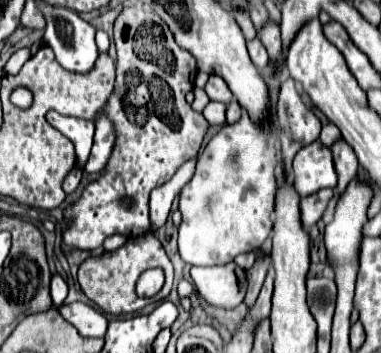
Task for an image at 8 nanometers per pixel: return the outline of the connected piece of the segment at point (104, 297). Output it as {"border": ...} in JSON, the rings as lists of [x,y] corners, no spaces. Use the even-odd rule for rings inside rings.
{"border":[[[144,233],[140,237],[132,237],[126,241],[126,245],[122,245],[120,249],[116,251],[106,251],[102,255],[94,255],[94,257],[88,257],[82,265],[80,265],[80,271],[78,271],[78,283],[84,291],[84,295],[94,301],[104,313],[110,313],[110,315],[124,315],[124,313],[136,313],[136,311],[142,311],[146,305],[152,305],[152,303],[160,303],[164,301],[170,291],[172,291],[172,277],[174,277],[174,271],[172,271],[172,263],[170,259],[166,257],[166,251],[162,247],[162,243],[154,237],[154,233]],[[152,267],[162,267],[164,273],[166,273],[166,283],[164,283],[164,289],[154,295],[154,299],[138,299],[136,295],[136,281],[138,277],[146,271],[146,269],[152,269]]]}

